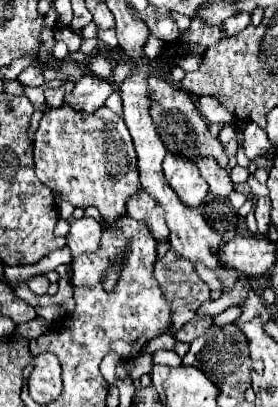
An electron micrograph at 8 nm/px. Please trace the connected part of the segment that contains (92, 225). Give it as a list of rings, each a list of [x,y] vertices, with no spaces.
[[[83,216],[81,220],[71,218],[69,222],[71,222],[71,230],[67,234],[67,246],[71,250],[71,256],[97,252],[103,226],[97,220],[87,218],[87,216]]]

